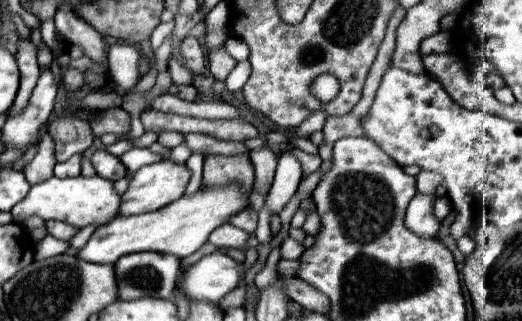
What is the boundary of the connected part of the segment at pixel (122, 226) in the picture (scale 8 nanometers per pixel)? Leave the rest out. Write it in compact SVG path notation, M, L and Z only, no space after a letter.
M239 182L225 186L209 186L209 188L201 186L195 194L183 196L155 212L147 212L139 216L119 216L111 224L97 228L89 238L89 242L81 248L79 256L95 264L113 264L123 254L145 252L145 250L185 258L193 254L201 244L205 244L215 228L227 224L231 216L245 210L249 206L249 196L253 192L255 192L255 184L245 190Z

